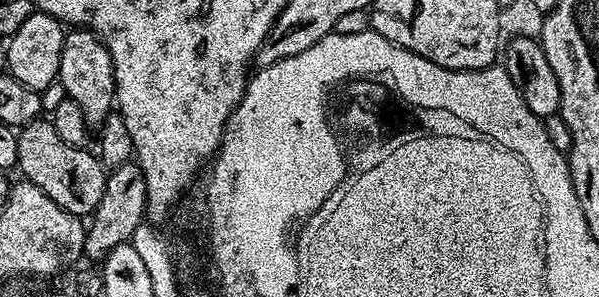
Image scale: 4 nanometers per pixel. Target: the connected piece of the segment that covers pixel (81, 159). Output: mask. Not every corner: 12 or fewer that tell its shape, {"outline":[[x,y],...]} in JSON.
{"outline":[[46,118],[18,132],[17,171],[70,215],[105,193],[98,154]]}

